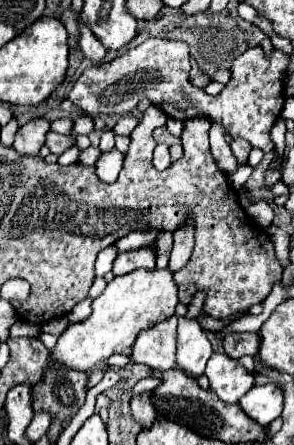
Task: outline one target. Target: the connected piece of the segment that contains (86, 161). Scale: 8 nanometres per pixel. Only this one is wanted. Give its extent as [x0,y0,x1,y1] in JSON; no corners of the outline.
[76,147,100,165]

